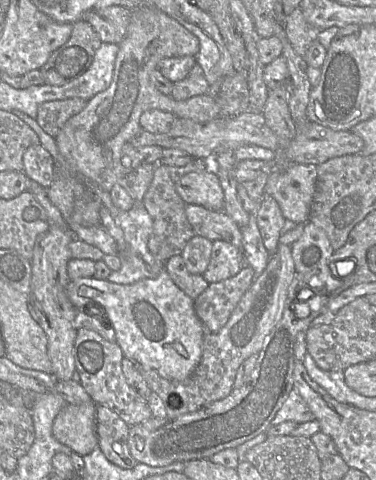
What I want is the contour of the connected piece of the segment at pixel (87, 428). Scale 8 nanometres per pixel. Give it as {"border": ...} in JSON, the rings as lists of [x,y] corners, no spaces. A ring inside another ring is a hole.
{"border":[[[93,400],[82,404],[67,403],[53,421],[54,438],[80,456],[89,454],[98,445],[96,407]]]}

